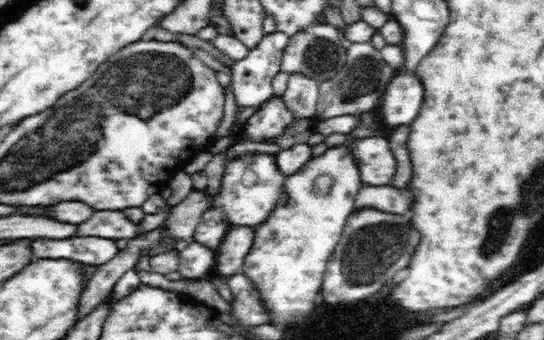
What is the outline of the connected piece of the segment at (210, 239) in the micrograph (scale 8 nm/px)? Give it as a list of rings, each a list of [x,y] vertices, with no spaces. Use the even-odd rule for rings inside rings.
[[[213,206],[200,216],[192,240],[203,243],[209,249],[217,250],[229,228],[223,209]]]

